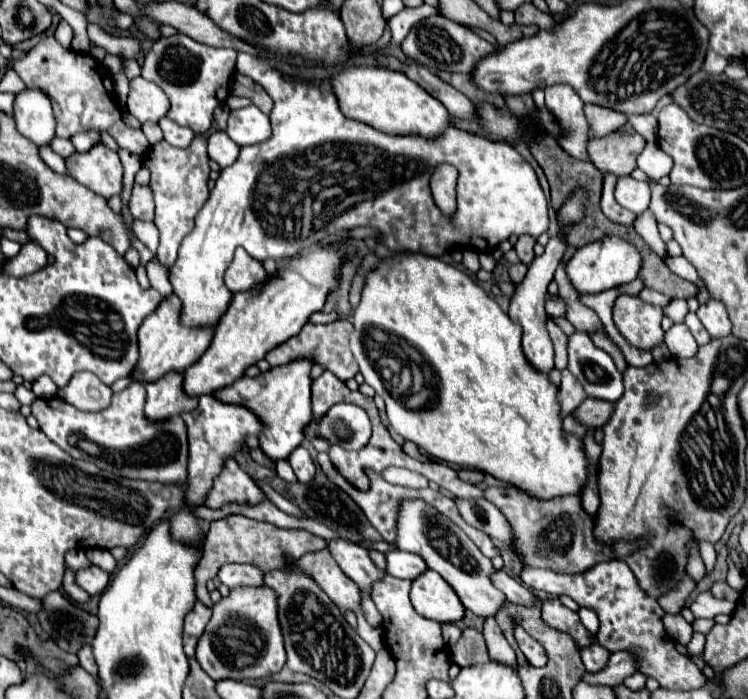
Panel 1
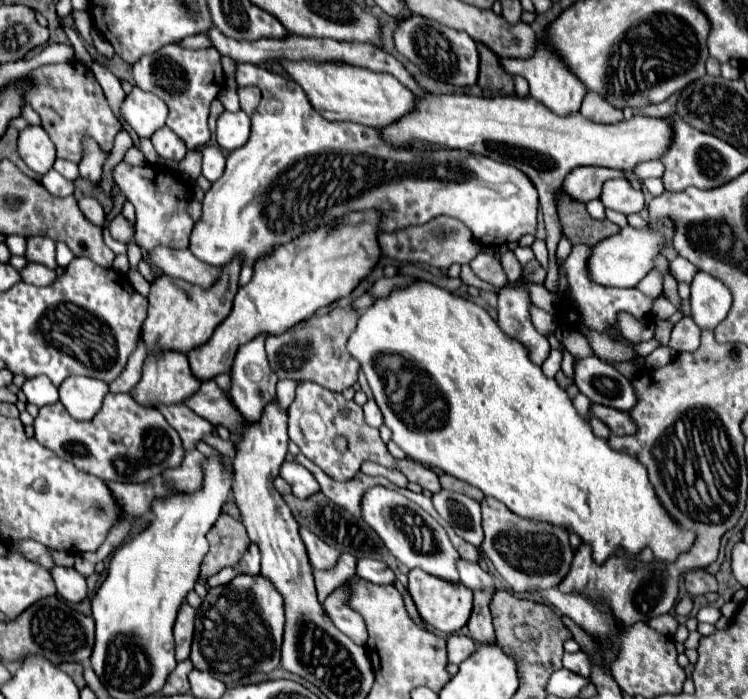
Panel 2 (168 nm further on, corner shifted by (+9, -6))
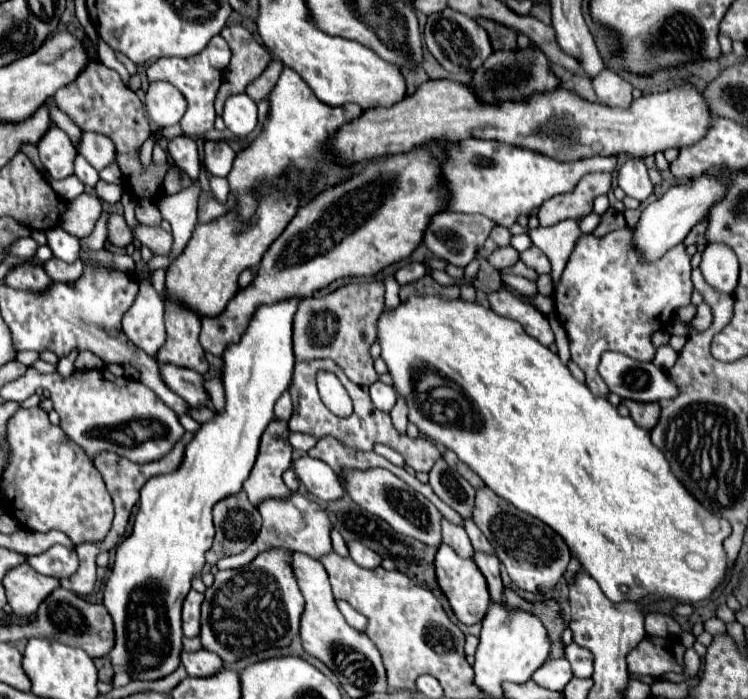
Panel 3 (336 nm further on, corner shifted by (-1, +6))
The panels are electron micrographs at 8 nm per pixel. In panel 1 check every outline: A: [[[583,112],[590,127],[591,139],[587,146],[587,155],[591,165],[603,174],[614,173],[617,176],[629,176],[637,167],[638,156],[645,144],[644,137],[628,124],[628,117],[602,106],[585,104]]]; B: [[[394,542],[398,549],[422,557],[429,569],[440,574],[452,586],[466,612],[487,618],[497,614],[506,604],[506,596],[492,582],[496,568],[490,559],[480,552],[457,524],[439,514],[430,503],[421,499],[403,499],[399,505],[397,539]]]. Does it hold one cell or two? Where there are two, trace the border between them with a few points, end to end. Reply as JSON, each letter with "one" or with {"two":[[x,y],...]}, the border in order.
{"A":{"two":[[627,123],[608,134],[591,137]]},"B":"one"}

